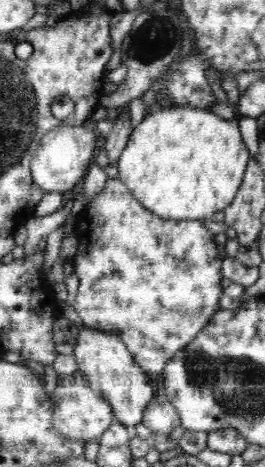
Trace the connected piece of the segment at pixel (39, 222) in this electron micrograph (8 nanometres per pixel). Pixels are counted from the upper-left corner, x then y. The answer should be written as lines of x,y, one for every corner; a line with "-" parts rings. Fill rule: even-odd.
67,202
62,204
62,207
54,213
42,217
35,215
25,223
27,231
27,238
23,244
25,257
30,257
36,253
40,239
46,238
52,231
58,230
68,217
70,210
71,204

